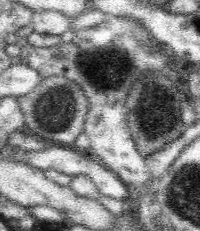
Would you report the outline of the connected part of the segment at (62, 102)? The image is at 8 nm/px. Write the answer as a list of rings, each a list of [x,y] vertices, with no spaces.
[[[62,76],[41,78],[40,83],[30,93],[18,97],[18,104],[24,116],[24,127],[34,137],[73,147],[76,137],[83,132],[88,100],[84,96],[84,90],[72,80]]]

